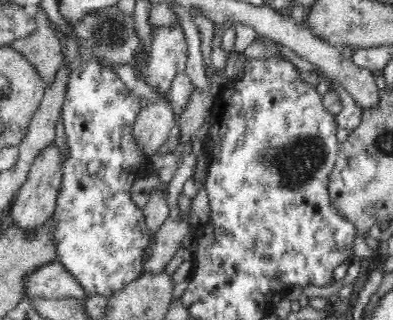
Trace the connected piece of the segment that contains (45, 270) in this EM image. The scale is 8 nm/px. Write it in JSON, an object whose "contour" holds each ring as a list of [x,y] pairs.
{"contour":[[[59,262],[44,264],[31,271],[24,277],[24,287],[26,287],[26,296],[29,299],[54,298],[75,300],[86,300],[89,297],[78,280],[73,275],[67,273],[65,266]]]}

